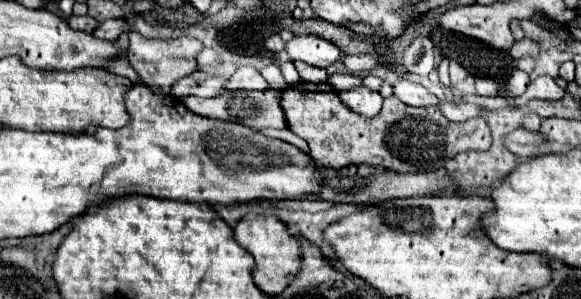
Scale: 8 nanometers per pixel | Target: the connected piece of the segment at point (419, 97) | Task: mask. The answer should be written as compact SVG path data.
M400 77L394 85L394 95L406 103L406 105L414 105L414 107L424 107L424 105L430 105L430 103L436 103L436 97L426 89L422 87L420 83L414 83L406 77Z

